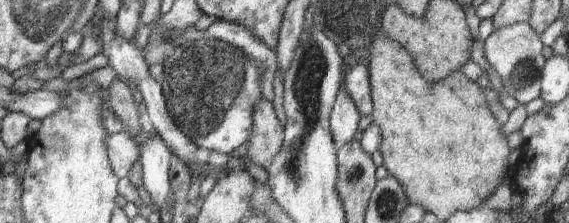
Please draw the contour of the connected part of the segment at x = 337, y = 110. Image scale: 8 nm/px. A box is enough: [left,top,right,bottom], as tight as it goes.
[329,87,361,146]

